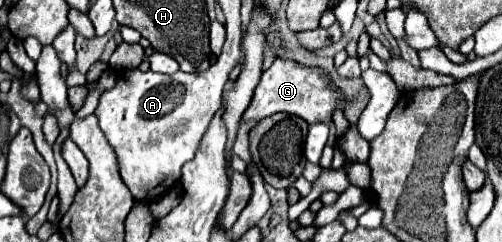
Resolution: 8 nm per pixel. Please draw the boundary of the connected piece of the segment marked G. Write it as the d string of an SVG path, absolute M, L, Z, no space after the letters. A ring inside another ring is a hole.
M275 59L273 65L267 71L263 71L253 91L253 99L247 111L243 113L243 121L247 119L261 121L275 113L291 113L291 115L299 115L307 123L321 123L321 121L331 123L331 113L335 107L343 107L343 99L339 91L331 87L329 77L323 69L303 67L289 59Z

